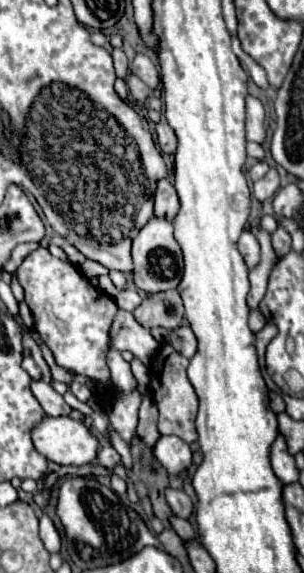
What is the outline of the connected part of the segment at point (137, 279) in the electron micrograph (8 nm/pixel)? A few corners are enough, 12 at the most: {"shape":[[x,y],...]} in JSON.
{"shape":[[166,217],[132,243],[132,281],[148,293],[178,287],[182,251]]}

